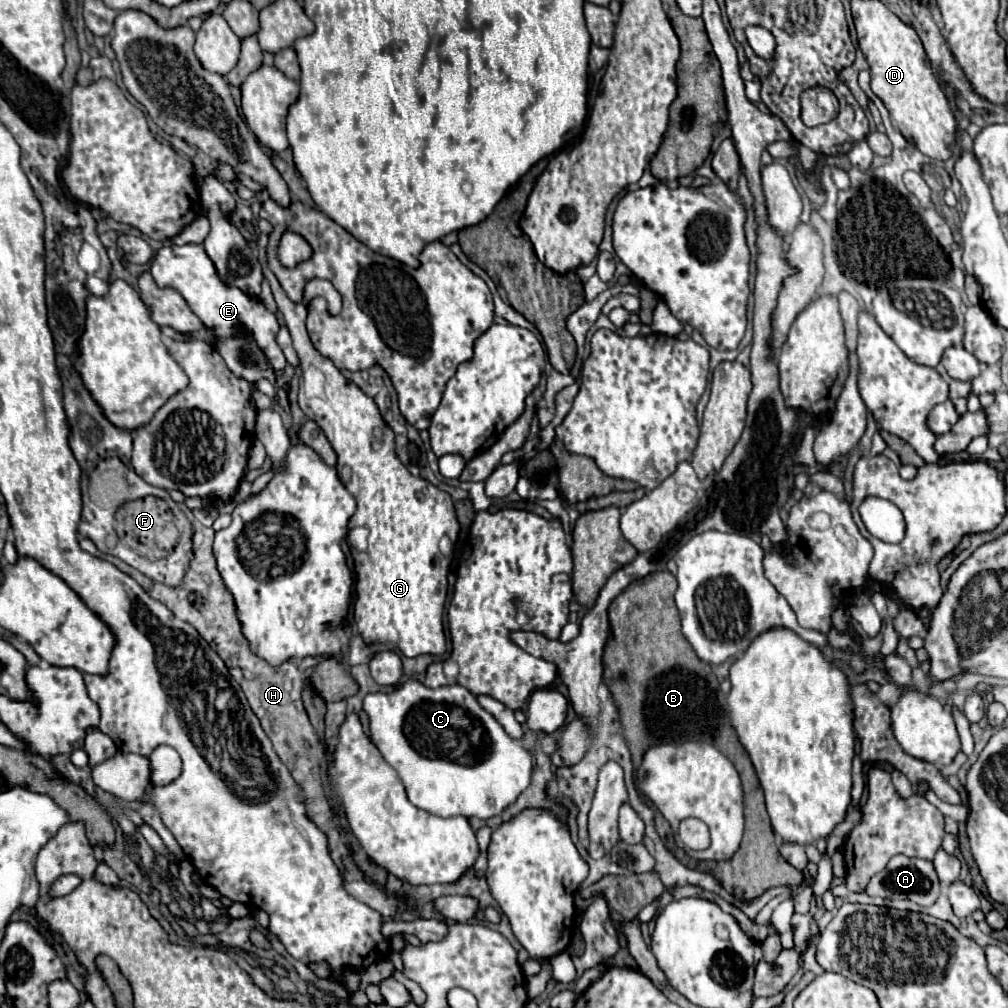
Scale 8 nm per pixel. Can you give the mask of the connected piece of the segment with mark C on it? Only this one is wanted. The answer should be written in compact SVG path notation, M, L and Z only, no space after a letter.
M407 680L399 688L367 694L363 700L363 710L369 716L371 742L397 770L407 790L407 798L421 810L443 818L465 816L489 820L499 816L529 786L533 770L531 754L521 746L519 740L513 740L501 728L501 724L489 716L489 712L481 708L477 698L467 688L459 684L433 690L419 680Z

